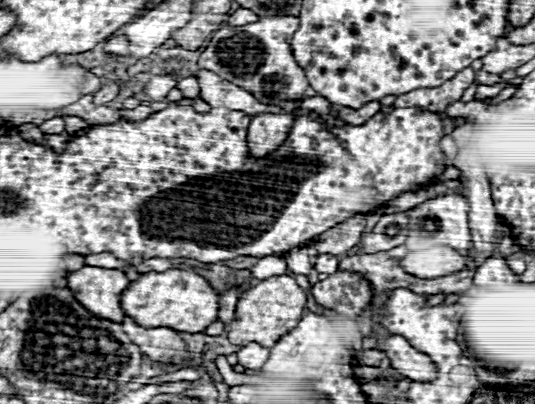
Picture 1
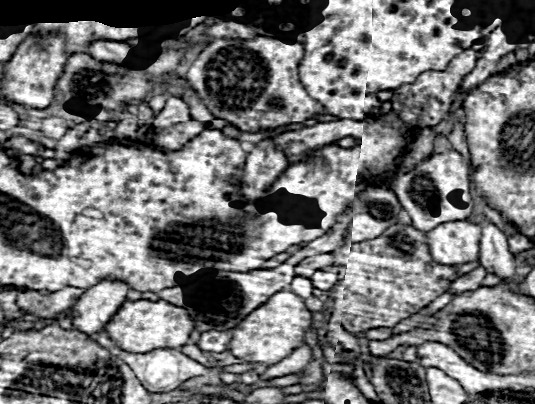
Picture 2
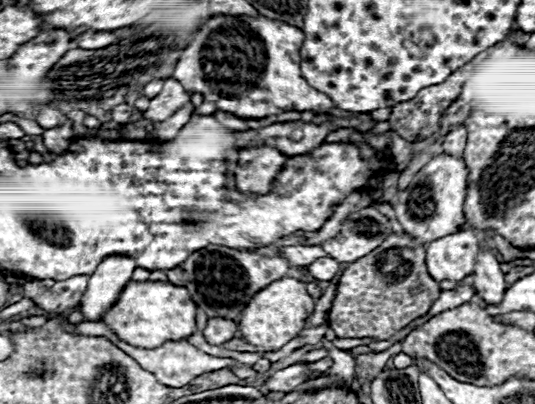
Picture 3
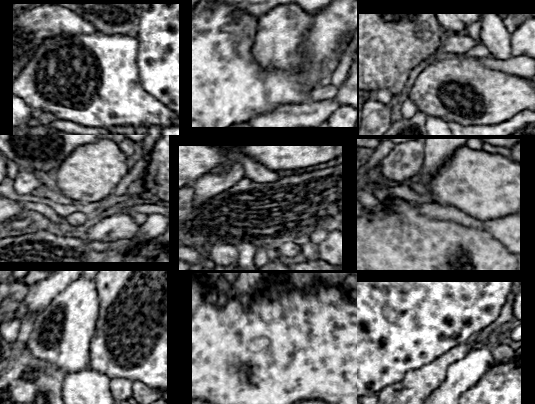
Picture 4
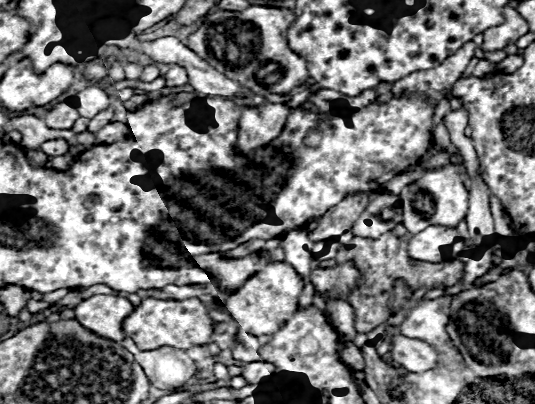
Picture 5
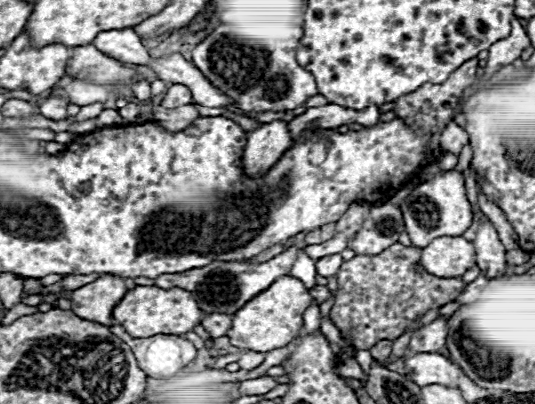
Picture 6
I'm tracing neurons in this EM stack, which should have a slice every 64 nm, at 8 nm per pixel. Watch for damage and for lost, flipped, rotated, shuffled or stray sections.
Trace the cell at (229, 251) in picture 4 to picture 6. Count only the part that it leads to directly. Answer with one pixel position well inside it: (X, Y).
(54, 108)

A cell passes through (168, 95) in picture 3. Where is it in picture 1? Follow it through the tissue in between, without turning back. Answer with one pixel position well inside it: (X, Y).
(190, 86)

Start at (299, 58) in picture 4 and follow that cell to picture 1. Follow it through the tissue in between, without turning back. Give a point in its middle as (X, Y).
(266, 132)

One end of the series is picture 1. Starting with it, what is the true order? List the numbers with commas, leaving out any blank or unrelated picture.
1, 5, 6, 2, 3, 4

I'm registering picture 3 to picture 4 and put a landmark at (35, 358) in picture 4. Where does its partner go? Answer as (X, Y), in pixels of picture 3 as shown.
(405, 227)

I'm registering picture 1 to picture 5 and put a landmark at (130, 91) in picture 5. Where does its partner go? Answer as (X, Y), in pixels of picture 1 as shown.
(138, 104)

